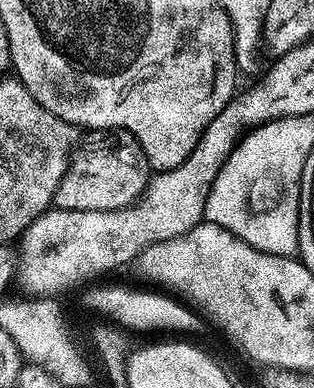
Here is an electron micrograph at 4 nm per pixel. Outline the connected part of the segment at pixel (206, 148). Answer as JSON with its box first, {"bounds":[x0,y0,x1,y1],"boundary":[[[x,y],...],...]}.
{"bounds":[18,84,284,297],"boundary":[[[263,84],[259,86],[259,89],[250,92],[245,99],[240,98],[233,98],[226,109],[210,123],[206,133],[200,138],[194,149],[194,153],[182,165],[151,176],[148,189],[144,195],[145,205],[140,203],[122,211],[62,211],[49,209],[43,215],[38,216],[24,230],[20,243],[23,261],[18,279],[21,284],[24,282],[25,289],[33,291],[33,296],[36,297],[59,296],[59,291],[70,290],[84,277],[90,279],[88,281],[92,281],[96,279],[94,278],[95,275],[104,275],[107,271],[114,270],[115,267],[124,267],[135,255],[137,258],[150,245],[154,245],[158,241],[170,241],[174,237],[182,237],[187,231],[194,229],[202,222],[206,201],[210,197],[210,189],[214,185],[222,165],[232,152],[232,148],[236,146],[241,138],[242,130],[240,131],[240,126],[243,125],[244,118],[253,121],[257,115],[260,115],[260,99],[264,99],[264,115],[270,115],[273,119],[276,119],[276,111],[268,111],[268,107],[272,107],[272,103],[284,103],[284,99],[276,99],[276,95],[272,95],[272,87],[266,87]]]}

